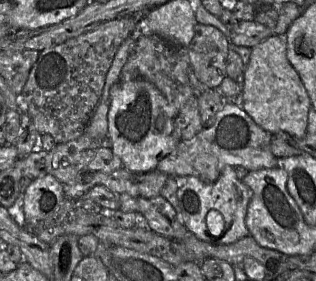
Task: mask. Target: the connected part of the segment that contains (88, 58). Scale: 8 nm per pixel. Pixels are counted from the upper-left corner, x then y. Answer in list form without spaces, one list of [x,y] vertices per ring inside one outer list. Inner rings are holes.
[[[134,16],[119,17],[40,51],[20,94],[22,111],[30,115],[40,134],[51,135],[58,144],[76,140],[86,132],[116,52],[139,20]]]

